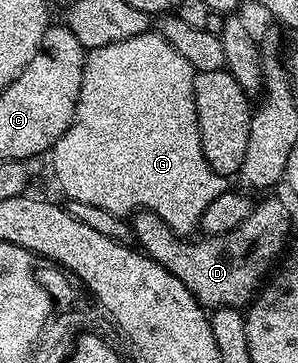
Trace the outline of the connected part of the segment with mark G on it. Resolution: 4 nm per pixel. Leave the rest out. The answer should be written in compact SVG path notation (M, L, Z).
M143 31L135 37L125 36L121 41L113 41L107 45L101 45L89 50L84 63L84 79L80 83L80 95L76 103L76 111L68 131L60 135L60 139L54 144L54 148L48 154L48 160L54 164L54 177L58 185L67 194L69 200L79 200L80 203L92 204L102 207L105 211L112 212L115 216L125 218L137 210L155 212L164 223L179 235L190 235L193 229L197 230L202 223L204 207L216 199L216 195L227 192L227 178L221 177L212 167L208 167L208 159L204 159L204 147L198 130L196 119L196 103L194 102L194 69L184 59L184 55L178 54L171 45L156 31Z

